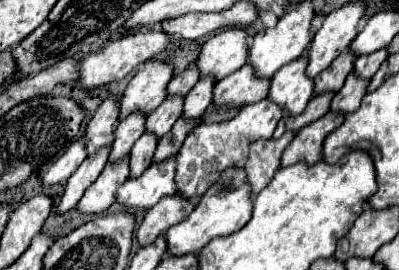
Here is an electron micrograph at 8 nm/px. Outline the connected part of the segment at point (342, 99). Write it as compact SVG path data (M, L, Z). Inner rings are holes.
M350 73L346 77L346 83L344 87L334 95L332 99L332 111L342 111L342 113L354 113L358 107L360 107L360 101L362 97L366 95L366 89L368 89L368 79L362 79L354 73Z

